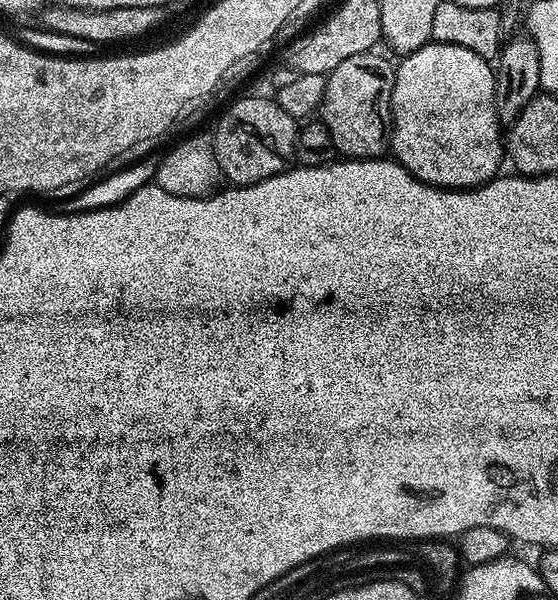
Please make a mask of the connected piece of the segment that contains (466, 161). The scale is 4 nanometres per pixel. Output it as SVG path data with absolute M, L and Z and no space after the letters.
M430 42L418 50L407 53L401 60L404 61L395 65L394 90L390 97L390 152L396 163L403 166L414 178L432 184L435 188L467 190L478 188L482 184L487 184L490 180L495 180L501 171L500 163L505 163L506 148L502 143L502 125L496 116L496 74L493 65L489 61L483 60L478 54L474 54L474 50L435 42Z

